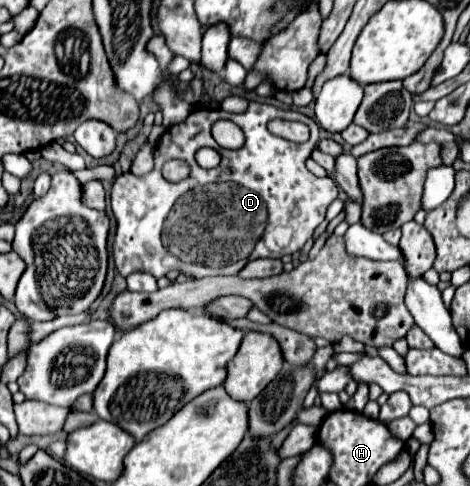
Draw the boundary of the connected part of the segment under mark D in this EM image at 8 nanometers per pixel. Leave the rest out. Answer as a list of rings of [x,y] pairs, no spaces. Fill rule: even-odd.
[[[249,102],[247,112],[243,114],[229,114],[219,108],[201,108],[189,114],[185,124],[177,124],[169,128],[155,150],[155,168],[145,176],[121,174],[113,182],[111,190],[111,208],[117,218],[117,234],[115,234],[115,266],[121,276],[129,276],[133,272],[149,272],[155,278],[165,276],[171,268],[179,270],[189,278],[205,278],[205,276],[225,276],[237,274],[247,262],[255,258],[281,258],[285,254],[295,254],[305,246],[305,242],[313,236],[315,228],[325,220],[327,206],[337,198],[337,184],[331,178],[317,178],[305,168],[305,160],[317,148],[319,142],[319,126],[305,114],[293,110],[281,110],[261,102]],[[273,118],[281,120],[295,120],[305,122],[311,130],[311,136],[303,144],[295,144],[283,138],[273,136],[267,130],[267,122]],[[217,120],[231,120],[245,132],[245,146],[239,150],[225,150],[221,148],[213,136],[211,126]],[[199,148],[215,148],[221,154],[221,164],[213,170],[205,170],[197,164],[195,152]],[[167,160],[187,160],[191,164],[191,176],[183,182],[171,184],[161,176],[161,166]],[[275,228],[287,228],[287,244],[273,252],[265,244],[265,232]]]

